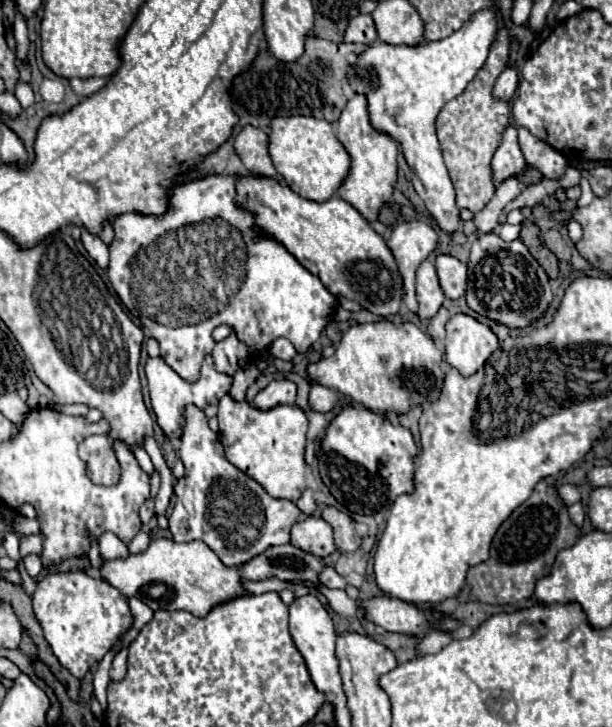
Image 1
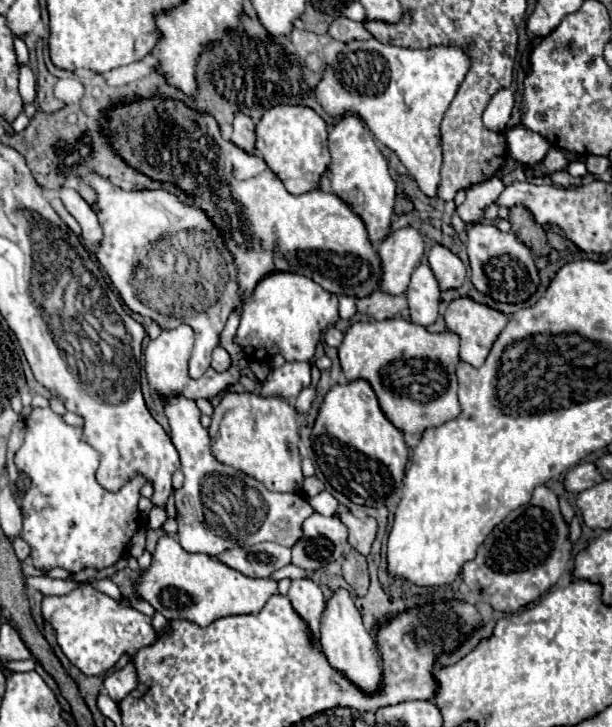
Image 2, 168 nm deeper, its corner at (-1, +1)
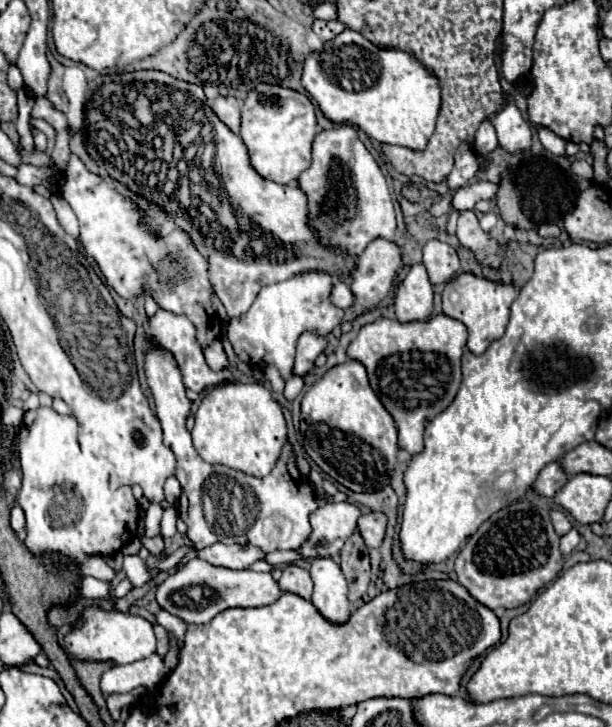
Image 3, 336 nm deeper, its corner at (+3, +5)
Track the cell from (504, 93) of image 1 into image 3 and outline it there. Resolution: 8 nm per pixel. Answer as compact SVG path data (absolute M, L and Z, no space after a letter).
M490 118L482 120L478 132L476 132L476 150L478 154L486 156L490 154L494 148L498 146L498 140L496 140L496 130L494 130L494 124L490 122Z

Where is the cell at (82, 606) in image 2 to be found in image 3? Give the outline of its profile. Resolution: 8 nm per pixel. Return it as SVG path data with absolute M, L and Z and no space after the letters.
M86 606L74 622L74 630L64 636L64 650L80 662L110 660L114 664L130 664L152 656L156 650L156 638L152 624L140 616L120 610L104 610L100 606Z

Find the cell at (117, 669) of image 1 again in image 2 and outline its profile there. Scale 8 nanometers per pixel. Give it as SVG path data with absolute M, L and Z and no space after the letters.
M128 662L122 670L112 672L112 674L104 680L104 690L106 690L106 694L108 694L114 702L124 700L136 686L138 686L138 674L136 674L136 666L134 666L132 662Z

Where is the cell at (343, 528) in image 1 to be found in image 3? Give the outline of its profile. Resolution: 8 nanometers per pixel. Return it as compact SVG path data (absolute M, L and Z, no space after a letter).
M368 512L358 518L358 534L364 538L368 548L378 548L384 538L386 528L386 516L382 512Z

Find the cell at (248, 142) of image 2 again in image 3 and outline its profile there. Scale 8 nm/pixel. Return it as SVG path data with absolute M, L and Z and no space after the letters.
M216 98L214 100L214 106L212 110L216 112L216 116L234 132L238 134L240 132L240 108L242 108L242 102L236 100L236 98Z

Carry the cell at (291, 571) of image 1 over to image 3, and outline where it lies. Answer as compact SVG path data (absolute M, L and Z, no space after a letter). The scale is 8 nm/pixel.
M212 544L204 550L198 552L198 556L214 566L224 566L224 568L232 568L232 570L246 570L250 568L254 562L264 560L266 552L258 546L252 544Z

